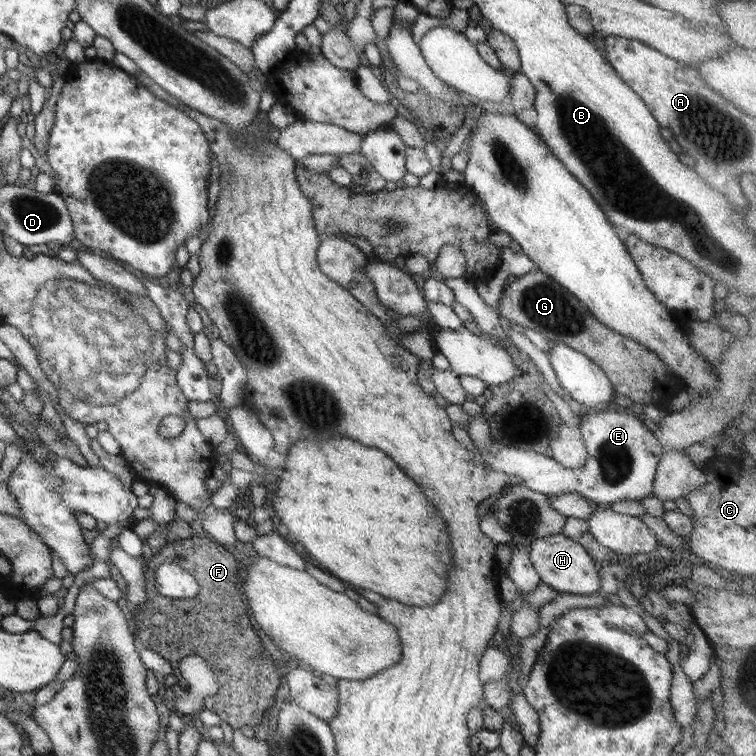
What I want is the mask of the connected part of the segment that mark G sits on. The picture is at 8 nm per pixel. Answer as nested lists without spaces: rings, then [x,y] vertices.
[[[538,268],[509,281],[499,301],[498,315],[524,329],[542,333],[552,343],[564,344],[584,354],[606,374],[615,394],[627,396],[639,408],[671,400],[686,389],[684,381],[655,352],[601,324],[580,300]]]

